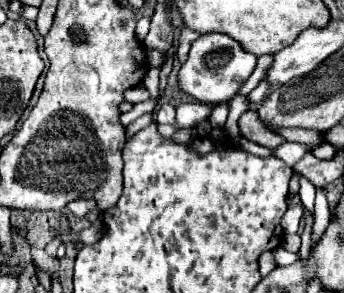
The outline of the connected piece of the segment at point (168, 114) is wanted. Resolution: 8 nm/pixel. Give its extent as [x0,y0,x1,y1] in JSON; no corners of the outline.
[156,104,176,124]

